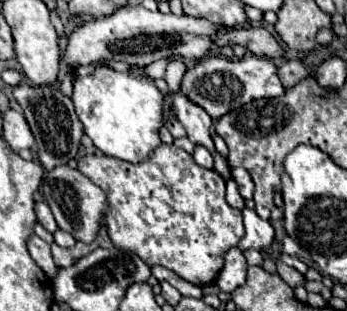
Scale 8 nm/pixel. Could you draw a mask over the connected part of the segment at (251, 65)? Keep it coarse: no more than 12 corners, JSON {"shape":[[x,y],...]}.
{"shape":[[207,55],[179,93],[221,119],[281,97],[271,59]]}

